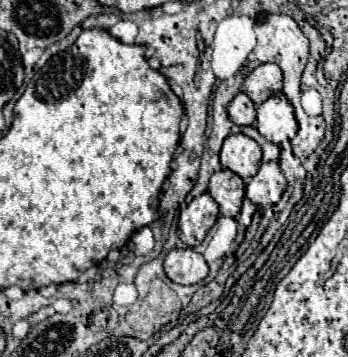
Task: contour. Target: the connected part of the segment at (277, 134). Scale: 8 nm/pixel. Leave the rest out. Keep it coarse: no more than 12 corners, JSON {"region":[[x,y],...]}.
{"region":[[285,95],[257,105],[259,133],[281,145],[297,135]]}

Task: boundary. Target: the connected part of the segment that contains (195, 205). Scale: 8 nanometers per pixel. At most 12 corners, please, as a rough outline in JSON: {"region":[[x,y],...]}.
{"region":[[209,193],[181,209],[177,233],[199,245],[215,225],[219,207]]}

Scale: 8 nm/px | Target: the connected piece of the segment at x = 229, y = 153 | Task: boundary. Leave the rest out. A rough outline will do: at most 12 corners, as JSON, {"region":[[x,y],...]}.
{"region":[[231,135],[221,165],[249,181],[261,167],[261,147]]}

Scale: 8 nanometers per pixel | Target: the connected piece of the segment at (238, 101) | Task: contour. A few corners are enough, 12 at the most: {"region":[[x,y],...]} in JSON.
{"region":[[245,93],[229,105],[229,117],[237,125],[255,123],[255,103]]}

